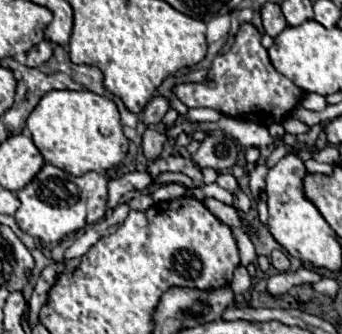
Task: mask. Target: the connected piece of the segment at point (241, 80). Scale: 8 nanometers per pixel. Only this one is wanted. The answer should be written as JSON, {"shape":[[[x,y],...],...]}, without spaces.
{"shape":[[[242,23],[230,51],[214,57],[206,81],[174,85],[174,95],[186,107],[210,107],[220,111],[222,115],[230,115],[242,121],[252,121],[264,127],[272,123],[282,123],[292,115],[304,91],[300,87],[294,87],[290,79],[286,79],[272,67],[260,39],[262,35],[252,23]]]}

